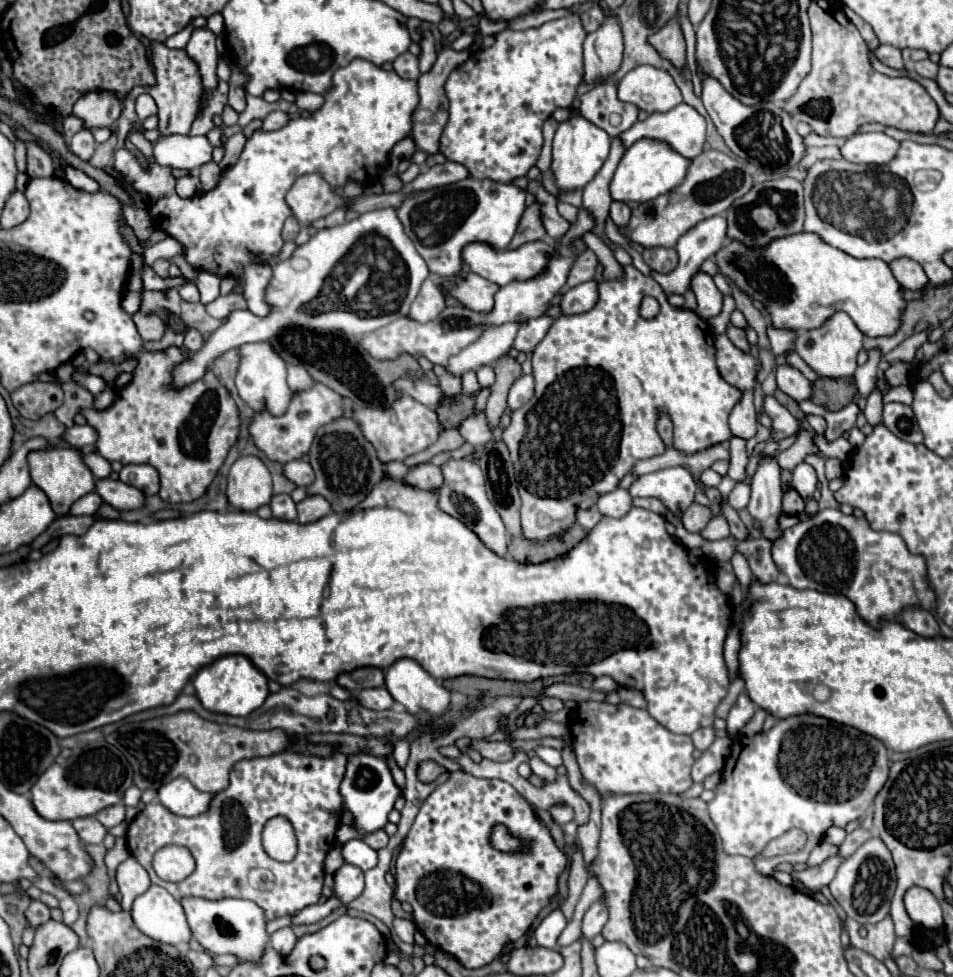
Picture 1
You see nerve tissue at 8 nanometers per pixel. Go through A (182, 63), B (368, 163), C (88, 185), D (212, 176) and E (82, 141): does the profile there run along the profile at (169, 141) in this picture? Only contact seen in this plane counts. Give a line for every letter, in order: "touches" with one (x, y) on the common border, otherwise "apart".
A: touches (174, 133)
B: touches (161, 164)
C: apart
D: touches (202, 164)
E: apart

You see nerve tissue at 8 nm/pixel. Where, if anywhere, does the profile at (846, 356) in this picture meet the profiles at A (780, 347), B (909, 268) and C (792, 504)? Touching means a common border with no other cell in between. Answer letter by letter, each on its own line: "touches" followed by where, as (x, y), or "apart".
A: touches (795, 341)
B: apart
C: apart

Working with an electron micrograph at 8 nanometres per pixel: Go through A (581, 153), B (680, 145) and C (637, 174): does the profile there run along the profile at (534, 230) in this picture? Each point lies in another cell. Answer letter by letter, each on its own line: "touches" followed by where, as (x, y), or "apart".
A: apart
B: apart
C: apart

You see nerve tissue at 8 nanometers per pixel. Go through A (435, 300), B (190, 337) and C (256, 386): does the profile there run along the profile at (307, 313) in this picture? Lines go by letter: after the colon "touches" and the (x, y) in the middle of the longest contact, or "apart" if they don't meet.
A: touches (417, 294)
B: touches (200, 346)
C: touches (253, 343)

